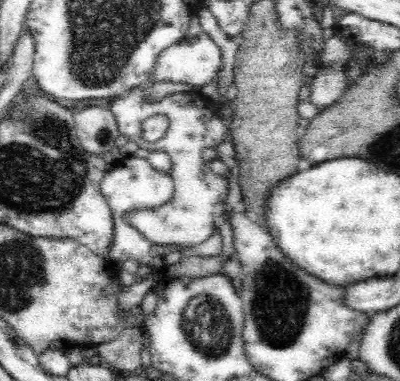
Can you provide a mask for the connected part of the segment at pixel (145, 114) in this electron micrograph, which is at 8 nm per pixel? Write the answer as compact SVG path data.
M145 86L135 87L129 91L129 94L123 98L115 98L111 102L111 106L106 106L113 113L117 123L117 132L119 136L123 136L125 140L140 145L141 148L146 146L144 140L140 139L141 123L154 114L165 114L169 119L169 128L165 132L165 136L156 143L155 147L163 151L171 162L171 177L174 184L172 199L159 205L156 209L133 209L125 214L124 221L138 230L151 244L159 246L181 246L191 247L201 245L207 237L210 236L211 230L215 225L220 225L223 220L223 210L225 210L225 201L227 200L227 192L229 192L229 184L223 176L213 172L213 170L203 161L203 150L207 148L217 148L221 146L227 138L231 137L229 132L229 121L226 112L214 104L211 100L199 96L197 92L179 92L172 93L154 103L149 103L145 99Z

